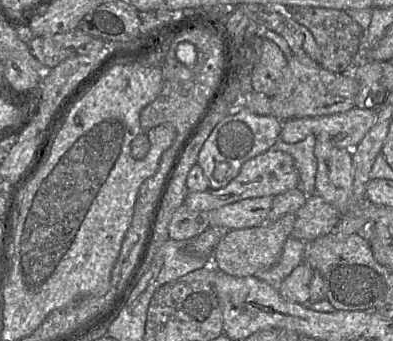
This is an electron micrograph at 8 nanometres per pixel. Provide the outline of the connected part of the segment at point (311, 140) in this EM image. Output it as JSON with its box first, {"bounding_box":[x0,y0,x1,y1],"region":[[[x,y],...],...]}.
{"bounding_box":[271,135,317,195],"region":[[[309,135],[296,143],[284,142],[280,137],[271,147],[272,149],[286,152],[294,159],[299,175],[298,188],[306,195],[314,194],[315,177],[317,172],[317,160],[314,155],[316,137]]]}

